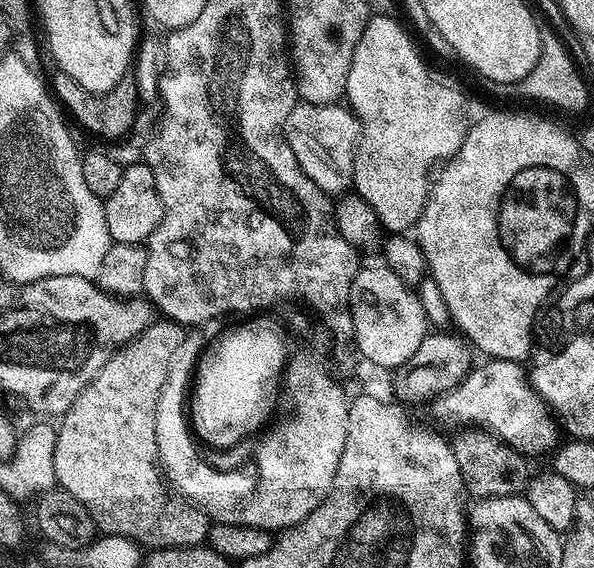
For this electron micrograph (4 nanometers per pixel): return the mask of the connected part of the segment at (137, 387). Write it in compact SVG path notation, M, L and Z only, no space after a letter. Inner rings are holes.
M167 318L153 319L142 334L135 336L110 357L106 366L78 394L78 398L64 413L56 428L54 446L54 474L56 483L68 492L90 514L101 533L130 538L148 550L158 548L194 548L203 545L208 538L210 521L195 504L174 494L162 475L156 459L156 407L162 394L162 382L166 382L166 370L174 349L182 342L186 328Z

